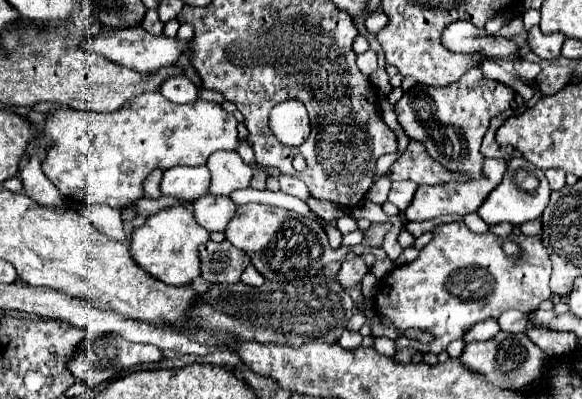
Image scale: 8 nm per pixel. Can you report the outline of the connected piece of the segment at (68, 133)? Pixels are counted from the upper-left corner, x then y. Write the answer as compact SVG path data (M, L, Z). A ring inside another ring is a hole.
M161 92L141 94L133 98L127 106L109 114L73 108L51 110L39 138L47 148L43 172L65 198L77 198L85 204L107 204L111 208L121 208L129 202L137 202L139 198L143 198L143 182L155 168L169 170L173 166L199 166L205 164L213 152L237 150L239 146L237 120L219 104L207 100L175 104L167 102Z

